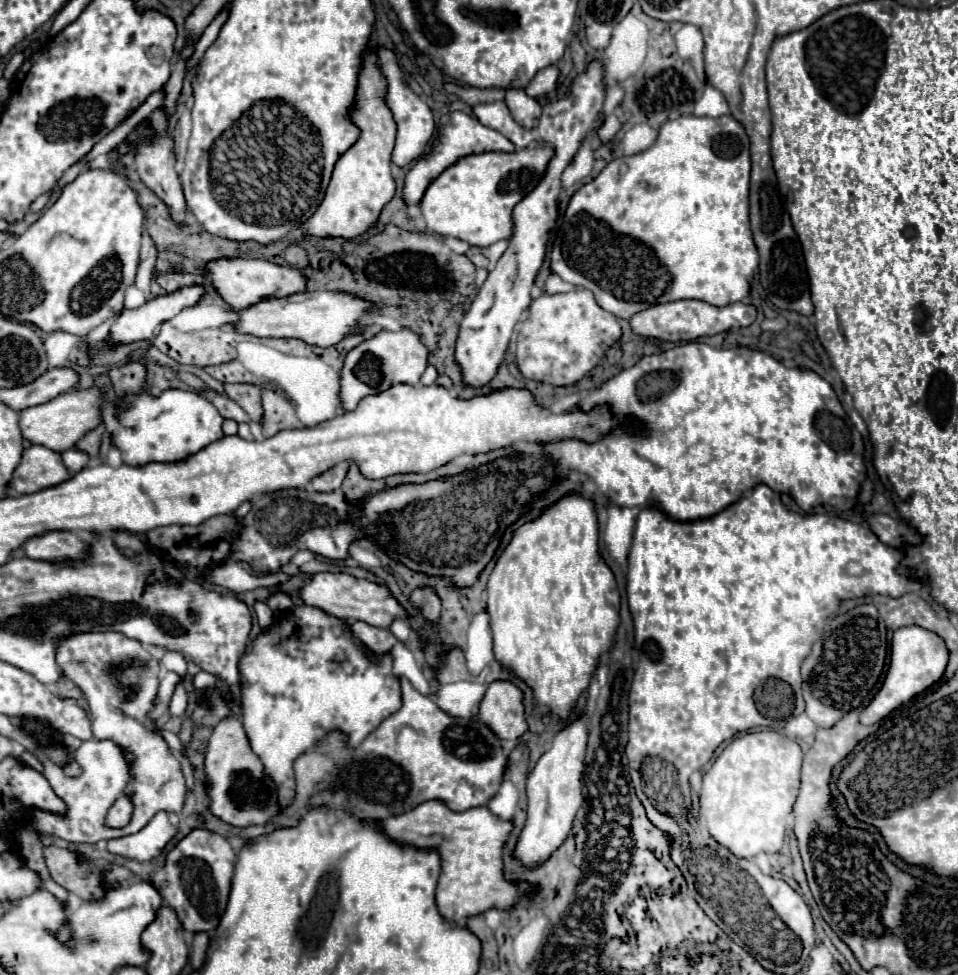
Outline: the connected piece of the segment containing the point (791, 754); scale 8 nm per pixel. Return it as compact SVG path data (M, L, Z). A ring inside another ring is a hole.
M754 731L736 737L704 773L700 815L708 833L742 859L752 859L758 853L778 853L784 845L788 815L798 797L800 765L800 745L776 731Z

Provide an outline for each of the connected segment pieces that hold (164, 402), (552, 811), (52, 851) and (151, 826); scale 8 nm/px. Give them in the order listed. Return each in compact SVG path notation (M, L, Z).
M150 389L134 395L120 411L120 431L114 439L114 445L122 453L122 461L126 465L148 465L152 461L184 461L192 453L204 449L204 445L212 445L224 437L222 421L224 417L218 409L194 391L170 389L162 395L152 395Z
M572 721L568 727L556 733L554 745L548 753L540 757L534 771L528 775L526 783L526 823L518 835L514 857L528 869L534 869L548 861L552 853L566 841L572 821L584 803L582 797L582 771L584 771L584 751L586 751L586 721Z
M44 847L44 861L52 879L66 891L76 893L80 899L102 897L102 869L90 863L78 863L78 857L68 849Z
M160 811L138 833L108 841L108 851L136 861L150 861L166 849L166 845L174 839L176 833L178 833L178 827L170 823L168 813Z

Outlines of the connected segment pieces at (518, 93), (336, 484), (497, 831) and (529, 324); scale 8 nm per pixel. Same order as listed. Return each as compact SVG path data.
M508 89L504 101L506 101L516 123L520 123L526 129L534 129L538 125L540 115L542 115L542 107L538 105L536 99L528 97L522 89Z
M338 463L332 469L326 469L324 473L316 475L310 481L310 485L312 485L314 491L338 491L342 481L344 481L344 477L346 477L346 473L348 473L348 465L346 463Z
M426 801L404 815L378 821L378 829L384 835L388 835L392 841L396 841L396 845L410 845L414 849L436 849L440 853L441 873L438 887L436 887L436 905L438 905L440 915L450 923L456 923L458 919L464 919L464 917L480 915L480 913L488 911L490 907L508 909L524 893L530 893L534 889L528 883L510 885L504 881L504 877L502 877L502 847L504 847L504 841L512 829L512 823L496 819L486 807L474 807L464 813L454 813L440 801Z
M592 291L540 295L528 307L526 317L516 329L516 363L526 379L550 385L574 385L588 375L622 337L618 319L604 311Z

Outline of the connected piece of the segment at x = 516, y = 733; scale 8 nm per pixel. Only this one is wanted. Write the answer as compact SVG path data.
M494 681L488 685L488 691L480 703L478 719L500 739L516 741L528 731L522 697L522 691L514 683Z

